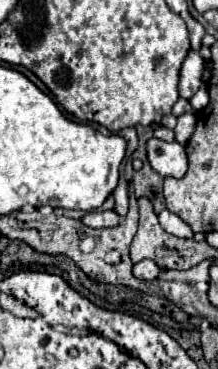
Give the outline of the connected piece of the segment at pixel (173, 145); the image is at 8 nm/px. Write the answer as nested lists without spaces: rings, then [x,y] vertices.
[[[151,138],[147,142],[149,164],[161,176],[183,178],[187,172],[187,154],[179,142],[163,142],[159,138]]]

